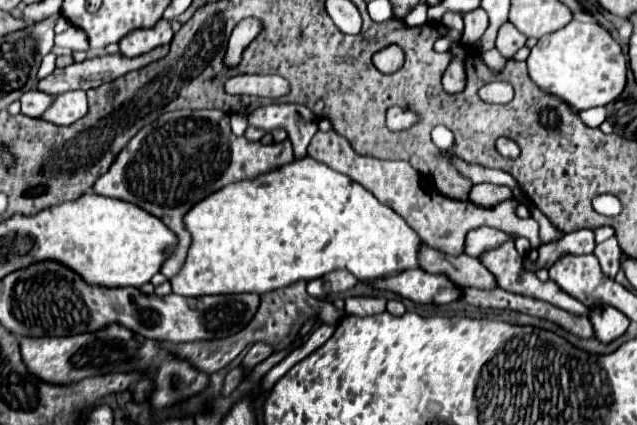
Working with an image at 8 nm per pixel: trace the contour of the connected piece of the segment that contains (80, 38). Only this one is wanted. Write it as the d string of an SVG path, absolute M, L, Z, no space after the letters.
M70 26L66 32L56 34L56 46L70 48L72 52L88 52L90 50L84 30L80 30L76 26Z

